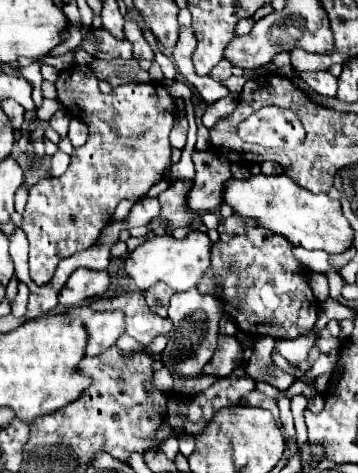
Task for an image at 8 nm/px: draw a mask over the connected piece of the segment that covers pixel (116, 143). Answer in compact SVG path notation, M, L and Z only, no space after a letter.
M89 68L63 70L57 78L57 98L67 108L67 112L89 126L87 142L75 150L73 162L67 172L59 178L47 178L35 184L29 192L27 206L23 210L23 224L21 230L25 232L31 248L29 248L29 270L31 280L37 286L47 284L53 278L53 272L59 260L73 256L75 252L87 250L93 246L101 234L101 230L109 224L119 200L137 202L145 198L149 188L157 184L165 170L171 166L171 144L169 132L175 122L175 102L169 92L157 94L153 84L125 84L113 88L111 94L101 94L97 86L97 78Z

